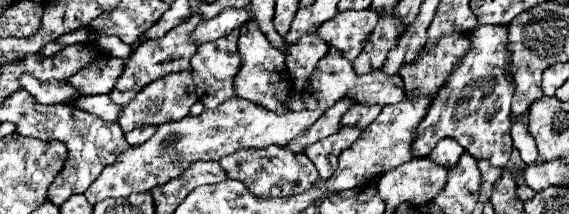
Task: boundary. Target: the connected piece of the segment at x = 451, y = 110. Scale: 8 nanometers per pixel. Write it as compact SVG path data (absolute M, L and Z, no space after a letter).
M477 26L471 32L471 48L461 66L451 74L449 82L439 90L437 100L429 106L425 120L413 136L413 158L429 156L441 138L455 138L465 152L475 160L489 160L493 166L503 168L511 156L511 98L513 80L505 76L509 68L507 52L507 26Z

